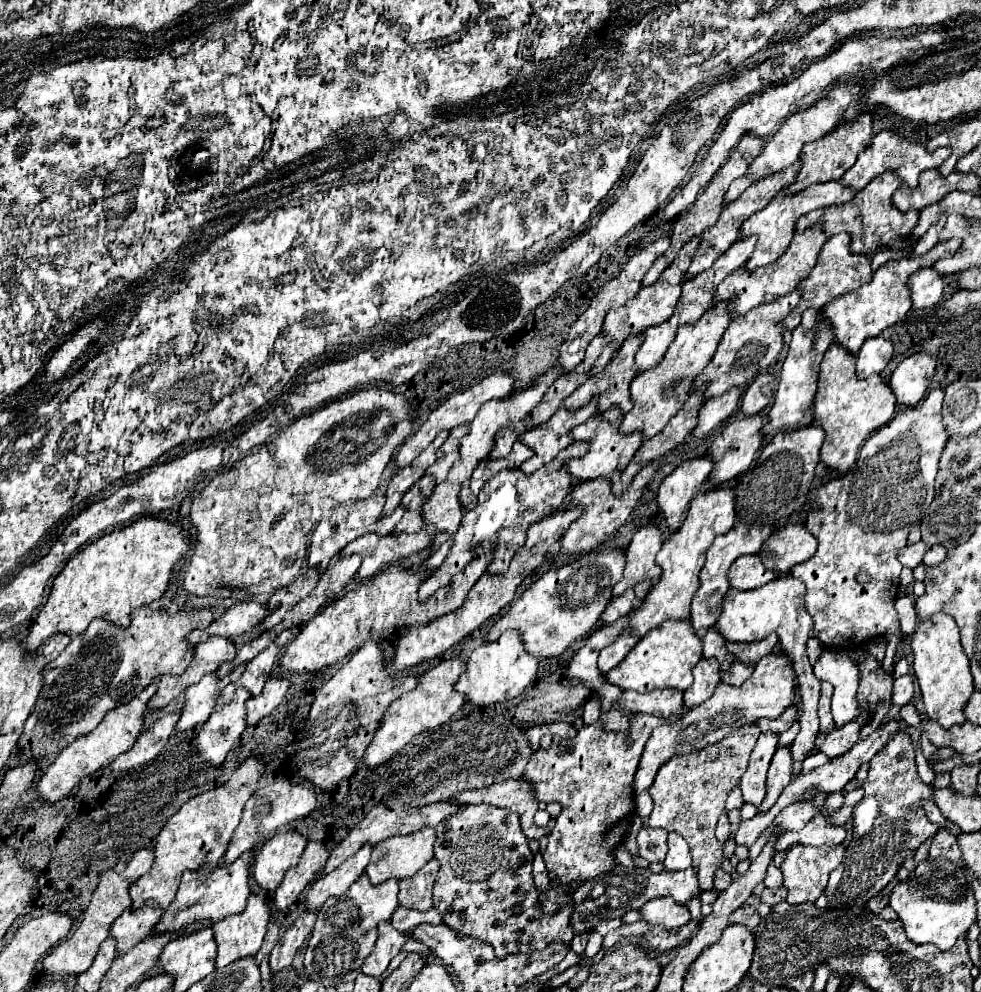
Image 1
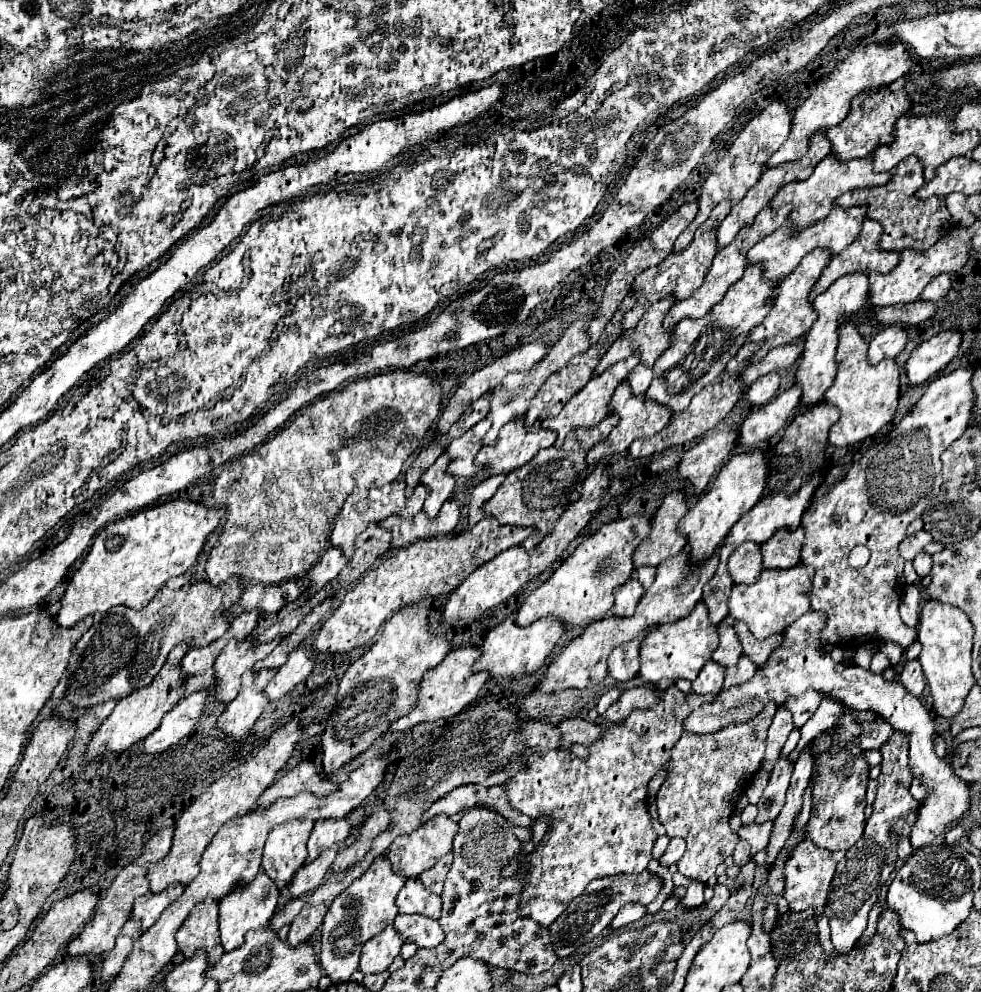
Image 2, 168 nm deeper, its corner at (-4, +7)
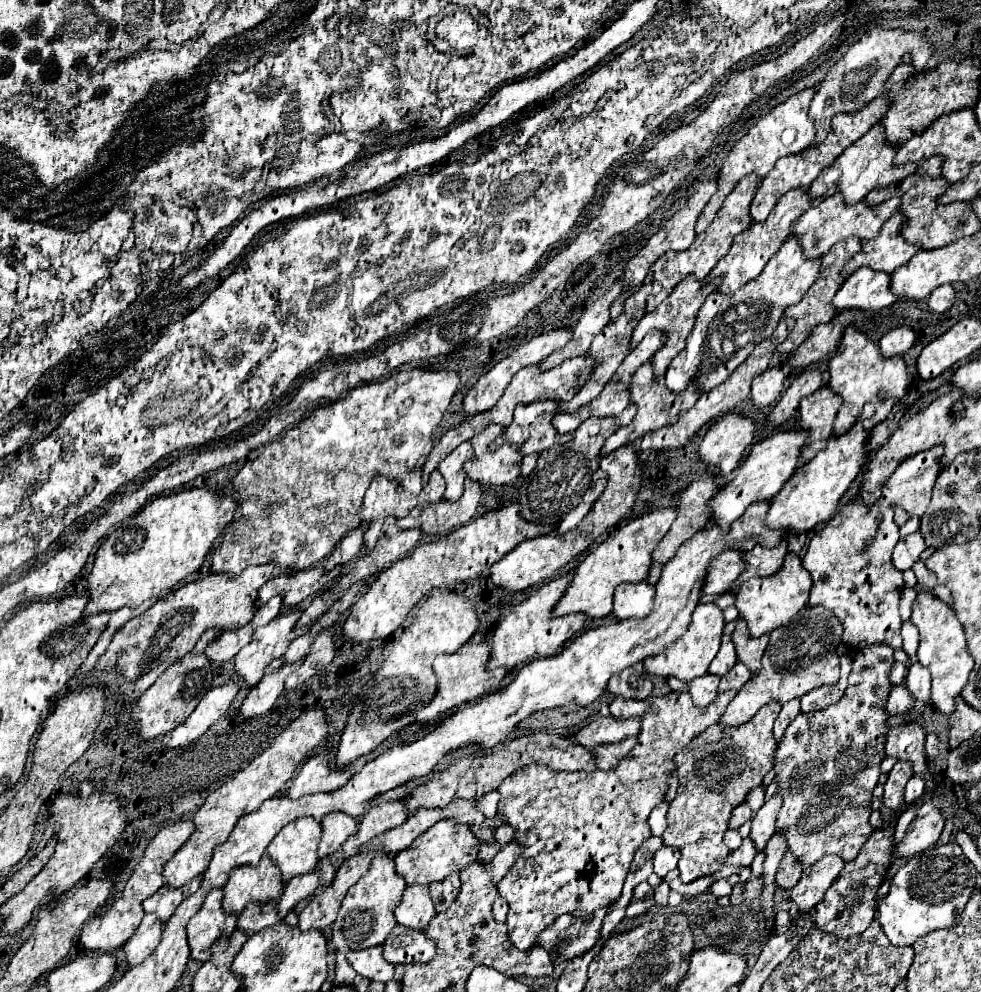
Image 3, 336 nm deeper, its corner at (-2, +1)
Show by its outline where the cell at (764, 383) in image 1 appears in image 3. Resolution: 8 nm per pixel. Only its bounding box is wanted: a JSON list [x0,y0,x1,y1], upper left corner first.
[751,368,785,408]

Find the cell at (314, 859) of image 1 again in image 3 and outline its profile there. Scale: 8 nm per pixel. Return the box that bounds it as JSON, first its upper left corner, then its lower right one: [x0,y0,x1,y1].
[317,812,357,858]

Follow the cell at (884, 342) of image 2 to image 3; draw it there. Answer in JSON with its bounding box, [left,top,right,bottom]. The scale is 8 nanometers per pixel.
[879,326,915,358]

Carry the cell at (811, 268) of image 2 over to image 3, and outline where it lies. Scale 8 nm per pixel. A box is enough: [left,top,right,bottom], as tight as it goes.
[777,238,861,354]

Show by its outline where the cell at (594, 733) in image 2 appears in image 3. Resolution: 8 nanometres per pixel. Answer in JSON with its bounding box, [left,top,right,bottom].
[591,738,635,770]

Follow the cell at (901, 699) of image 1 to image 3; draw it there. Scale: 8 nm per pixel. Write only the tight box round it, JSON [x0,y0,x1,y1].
[905,662,931,702]

